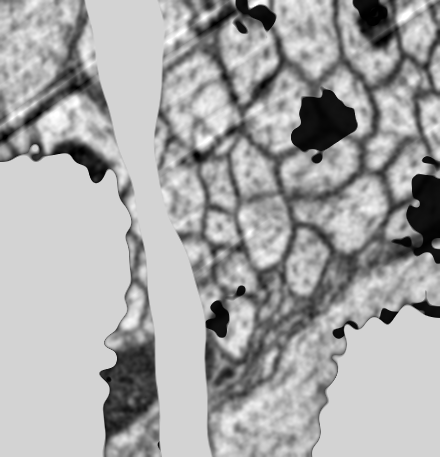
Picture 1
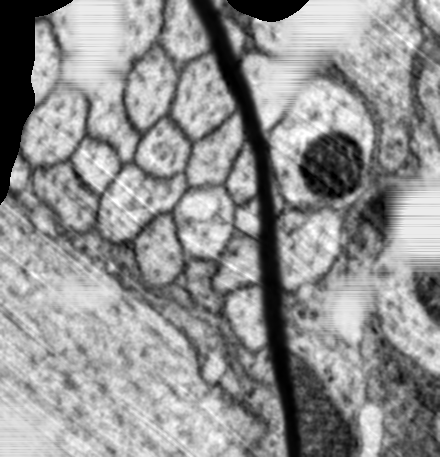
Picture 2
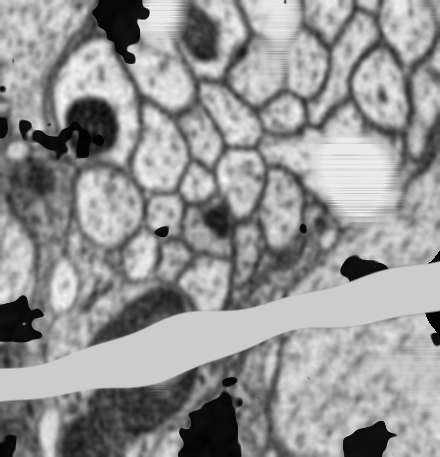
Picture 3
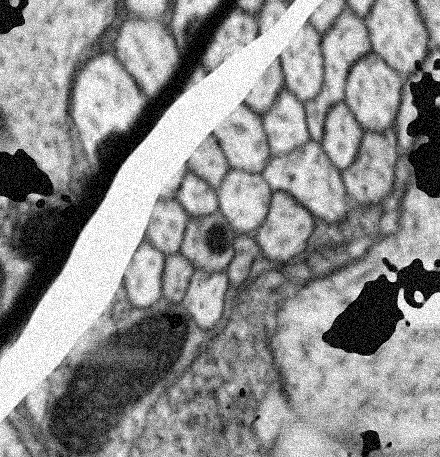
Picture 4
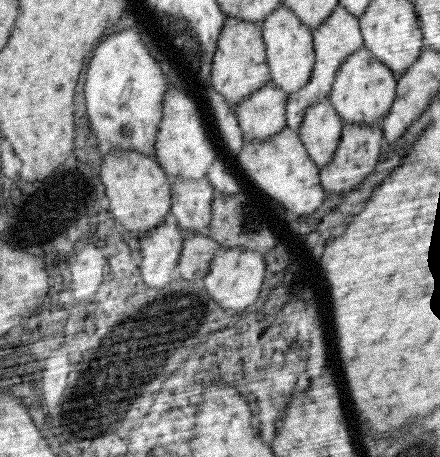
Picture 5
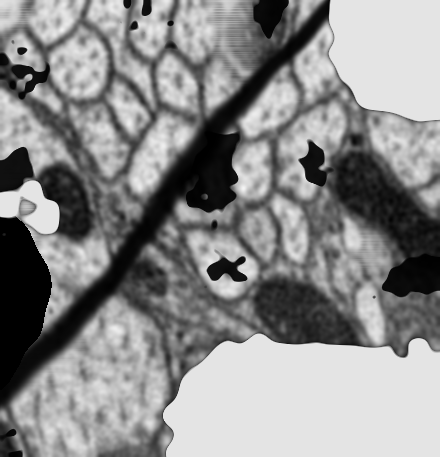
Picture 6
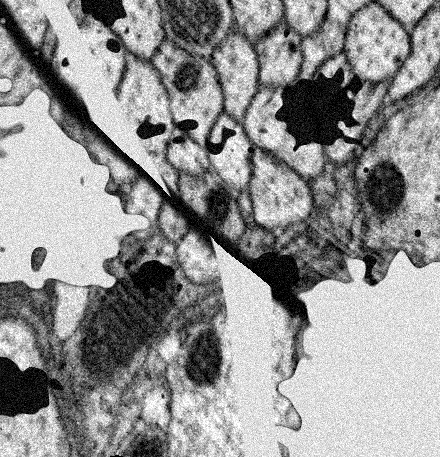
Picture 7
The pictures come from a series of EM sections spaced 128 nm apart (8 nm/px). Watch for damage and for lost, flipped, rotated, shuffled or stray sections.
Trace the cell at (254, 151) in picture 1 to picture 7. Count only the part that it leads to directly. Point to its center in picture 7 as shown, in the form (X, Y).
(235, 59)

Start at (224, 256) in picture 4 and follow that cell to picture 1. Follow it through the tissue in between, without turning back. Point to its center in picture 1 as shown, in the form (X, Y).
(236, 272)

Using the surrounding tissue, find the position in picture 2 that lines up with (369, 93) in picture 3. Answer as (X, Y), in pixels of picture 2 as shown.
(75, 115)

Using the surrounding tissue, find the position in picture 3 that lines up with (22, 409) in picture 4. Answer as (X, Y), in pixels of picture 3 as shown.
(34, 429)

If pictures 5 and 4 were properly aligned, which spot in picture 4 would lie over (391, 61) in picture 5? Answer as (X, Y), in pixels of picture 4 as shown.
(393, 48)

